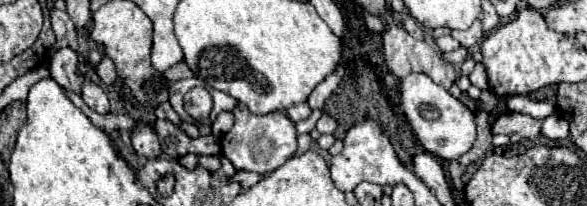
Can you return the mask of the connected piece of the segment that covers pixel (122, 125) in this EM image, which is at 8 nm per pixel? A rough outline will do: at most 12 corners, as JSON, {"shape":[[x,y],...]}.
{"shape":[[67,92],[73,102],[101,130],[133,130],[141,122],[127,114],[101,116],[77,94]]}

